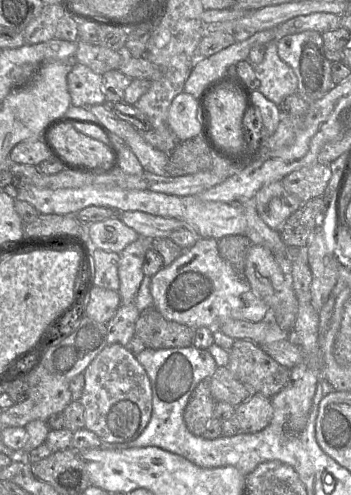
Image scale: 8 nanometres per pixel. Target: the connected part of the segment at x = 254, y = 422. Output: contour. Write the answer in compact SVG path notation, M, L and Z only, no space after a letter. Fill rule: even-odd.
M252 394L235 408L241 433L256 433L267 427L273 417L271 398Z

